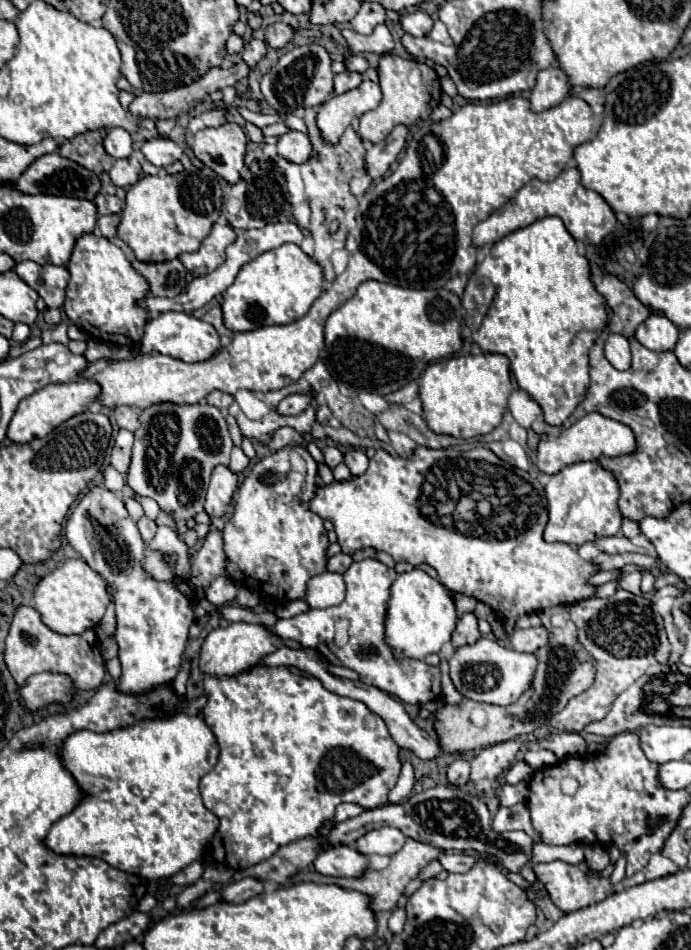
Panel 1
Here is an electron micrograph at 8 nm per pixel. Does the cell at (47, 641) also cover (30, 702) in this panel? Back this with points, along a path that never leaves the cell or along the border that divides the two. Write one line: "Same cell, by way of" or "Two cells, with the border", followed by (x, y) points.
Two cells, with the border (21, 686), (24, 686), (32, 675), (50, 672), (53, 674), (62, 674), (70, 677), (73, 683), (73, 688), (75, 689), (75, 692), (77, 694)

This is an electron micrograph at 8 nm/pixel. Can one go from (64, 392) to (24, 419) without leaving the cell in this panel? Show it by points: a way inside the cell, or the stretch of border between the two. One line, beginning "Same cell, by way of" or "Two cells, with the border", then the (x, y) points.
Same cell, by way of (43, 405)

